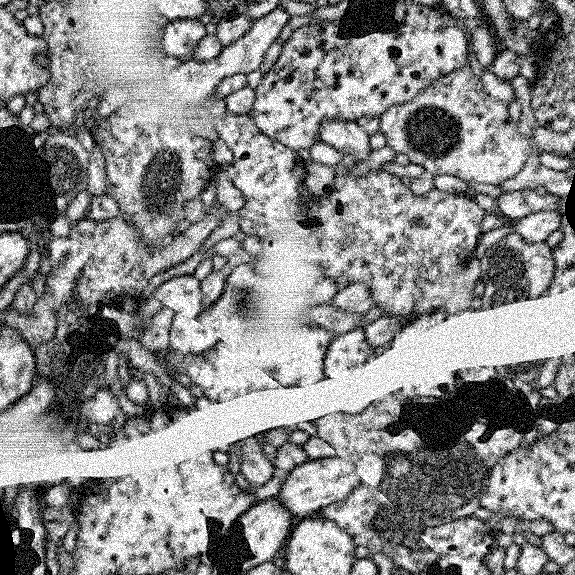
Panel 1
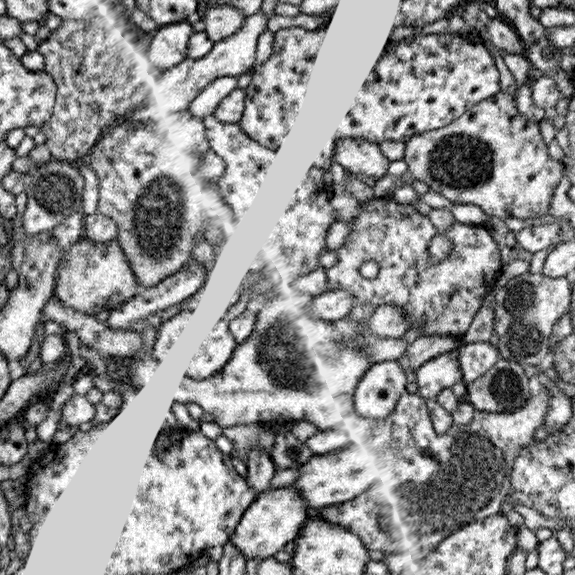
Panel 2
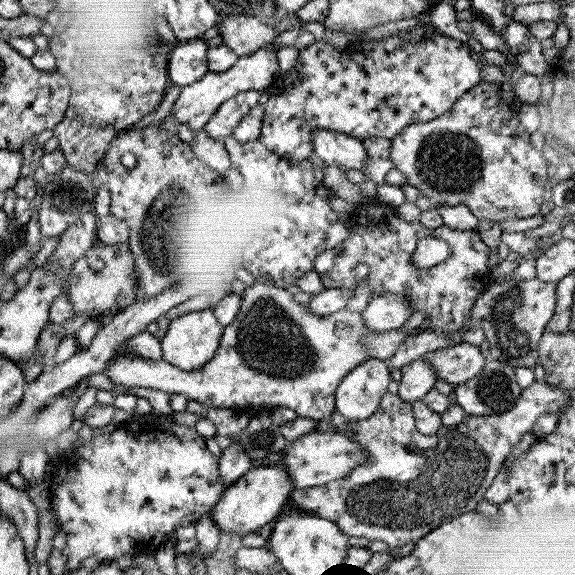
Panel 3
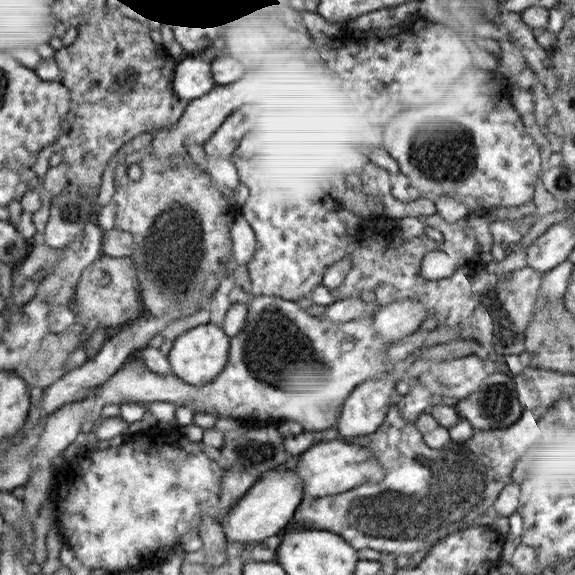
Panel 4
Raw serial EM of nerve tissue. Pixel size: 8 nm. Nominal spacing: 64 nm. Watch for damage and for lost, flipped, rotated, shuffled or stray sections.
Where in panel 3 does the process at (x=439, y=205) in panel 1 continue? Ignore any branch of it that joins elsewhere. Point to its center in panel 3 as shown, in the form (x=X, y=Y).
(x=378, y=238)

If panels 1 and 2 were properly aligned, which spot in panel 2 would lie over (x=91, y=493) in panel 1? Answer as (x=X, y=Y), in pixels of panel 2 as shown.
(x=51, y=467)

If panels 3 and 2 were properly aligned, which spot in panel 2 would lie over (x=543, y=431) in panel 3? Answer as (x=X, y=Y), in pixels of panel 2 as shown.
(x=552, y=431)

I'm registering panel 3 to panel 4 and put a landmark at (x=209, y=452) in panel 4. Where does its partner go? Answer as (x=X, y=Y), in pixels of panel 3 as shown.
(x=202, y=439)

